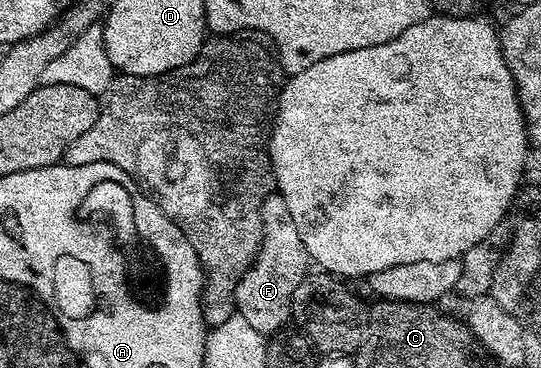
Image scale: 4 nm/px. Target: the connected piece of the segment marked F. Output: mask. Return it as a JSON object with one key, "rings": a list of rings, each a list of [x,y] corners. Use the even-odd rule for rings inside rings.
{"rings":[[[278,192],[269,193],[262,208],[262,243],[256,259],[236,287],[234,307],[237,316],[243,317],[255,331],[264,335],[285,330],[292,317],[292,295],[296,295],[296,287],[300,287],[308,275],[309,269],[306,268],[311,265],[304,239],[300,239],[300,231],[296,231],[296,222],[288,211],[288,203],[284,203]]]}

